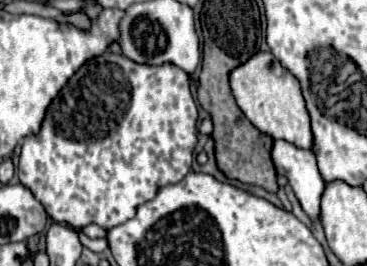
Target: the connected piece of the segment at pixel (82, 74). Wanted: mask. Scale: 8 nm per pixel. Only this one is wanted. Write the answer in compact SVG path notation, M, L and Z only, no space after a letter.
M105 52L103 56L97 56L89 62L85 62L71 76L71 80L57 94L57 98L49 104L47 114L41 122L41 130L33 136L23 138L17 176L19 176L21 184L25 184L33 192L33 196L43 204L47 214L57 224L67 224L67 226L73 226L77 230L85 228L89 224L97 224L105 230L111 230L111 228L127 222L129 218L133 218L135 212L137 212L137 206L153 200L155 194L159 192L159 188L181 182L193 170L193 160L195 160L193 150L197 146L197 118L199 118L197 116L197 106L195 106L195 100L193 100L191 90L189 90L189 76L185 76L185 72L181 72L181 68L173 68L173 64L163 64L161 68L153 68L153 66L147 66L147 64L137 64L129 58L125 58L123 54L117 56L117 54Z

